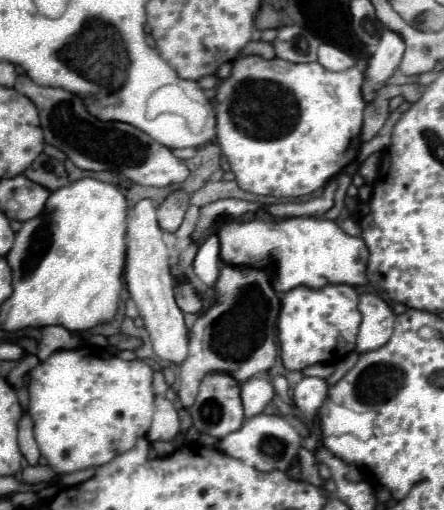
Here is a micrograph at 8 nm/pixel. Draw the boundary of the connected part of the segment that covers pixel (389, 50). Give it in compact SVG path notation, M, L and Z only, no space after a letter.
M385 30L375 54L371 54L371 58L367 60L367 68L363 72L365 80L363 80L361 92L363 92L365 102L373 102L377 90L383 88L387 80L393 76L393 72L397 70L401 62L403 50L405 50L405 44L401 36L391 30Z

